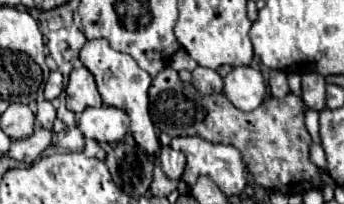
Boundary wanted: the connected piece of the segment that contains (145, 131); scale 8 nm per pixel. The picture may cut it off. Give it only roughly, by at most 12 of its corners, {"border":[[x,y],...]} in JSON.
{"border":[[107,39],[79,55],[103,105],[123,109],[135,143],[159,165],[151,77]]}

